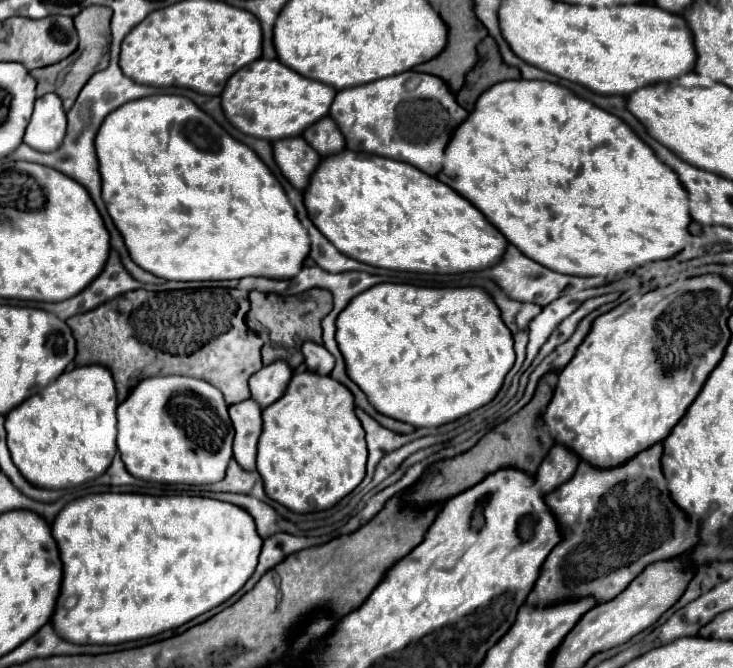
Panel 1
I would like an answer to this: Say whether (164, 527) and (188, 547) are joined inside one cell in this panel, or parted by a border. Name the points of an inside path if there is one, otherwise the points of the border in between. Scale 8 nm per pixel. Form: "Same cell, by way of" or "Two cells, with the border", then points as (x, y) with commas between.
Same cell, by way of (182, 534)

